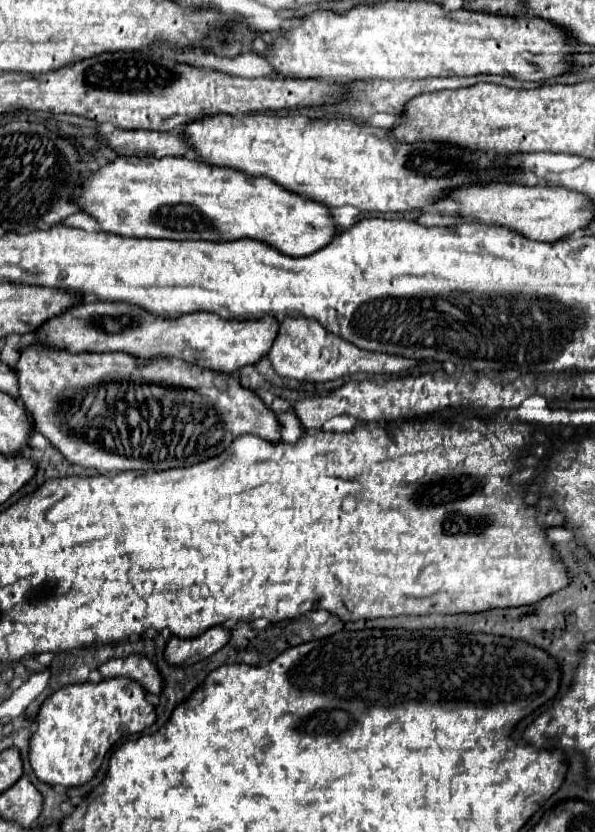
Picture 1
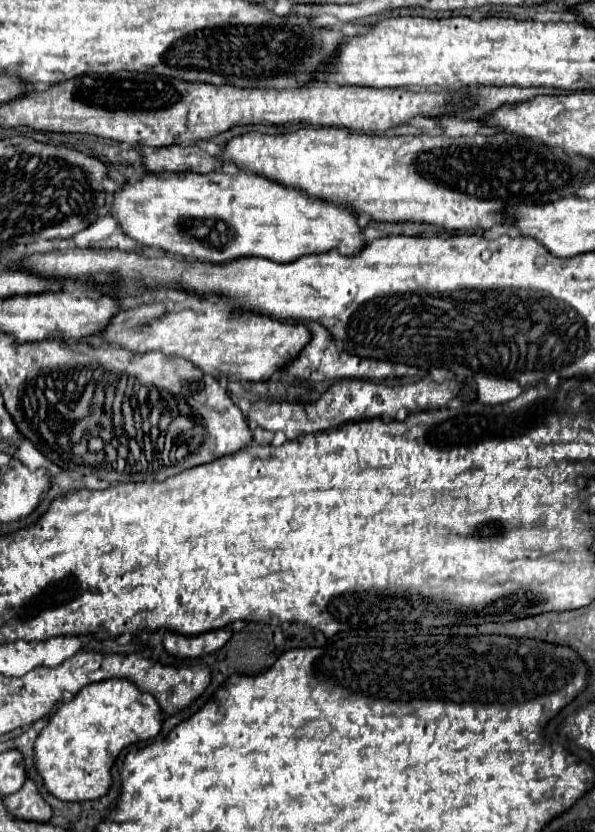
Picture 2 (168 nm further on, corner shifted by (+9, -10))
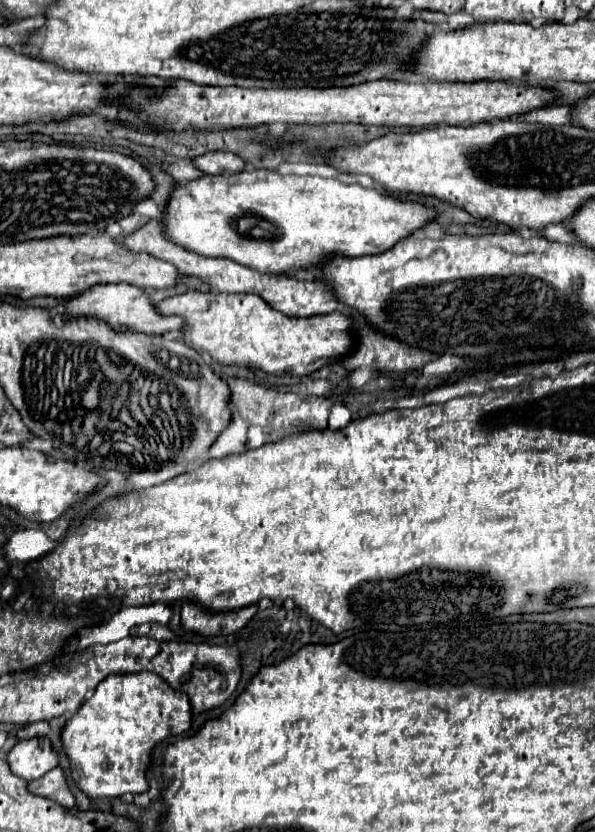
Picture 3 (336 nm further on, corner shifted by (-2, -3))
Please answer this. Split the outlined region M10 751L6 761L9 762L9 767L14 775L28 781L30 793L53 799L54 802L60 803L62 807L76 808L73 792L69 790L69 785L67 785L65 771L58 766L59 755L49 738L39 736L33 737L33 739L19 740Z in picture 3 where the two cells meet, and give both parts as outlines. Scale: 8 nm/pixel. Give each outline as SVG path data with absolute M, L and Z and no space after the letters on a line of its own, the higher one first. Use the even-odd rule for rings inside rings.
M46 736L19 740L6 757L14 775L31 782L59 765L59 755Z
M57 766L48 773L44 773L41 778L28 782L28 789L30 793L35 795L53 799L62 807L76 808L73 792L69 790L67 783L65 771Z

